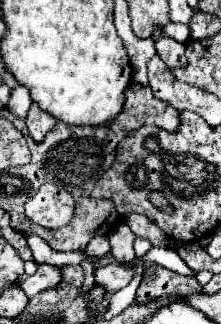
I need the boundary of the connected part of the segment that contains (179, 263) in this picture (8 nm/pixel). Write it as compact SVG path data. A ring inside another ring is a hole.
M151 248L151 252L149 252L147 256L143 256L143 258L139 258L139 260L141 260L141 262L151 260L151 262L155 262L155 264L167 268L167 270L173 270L173 272L177 272L177 274L193 276L193 270L181 260L179 254L177 254L175 250L171 250L171 248Z

